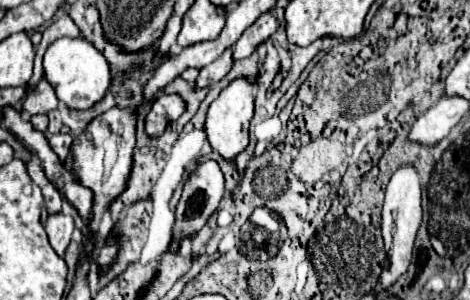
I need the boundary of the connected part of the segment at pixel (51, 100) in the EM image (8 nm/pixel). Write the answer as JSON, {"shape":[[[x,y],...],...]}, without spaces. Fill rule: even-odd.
{"shape":[[[42,78],[38,82],[38,86],[26,96],[24,104],[22,104],[22,110],[26,110],[28,114],[46,114],[50,110],[58,108],[58,98],[52,90],[52,86]]]}

